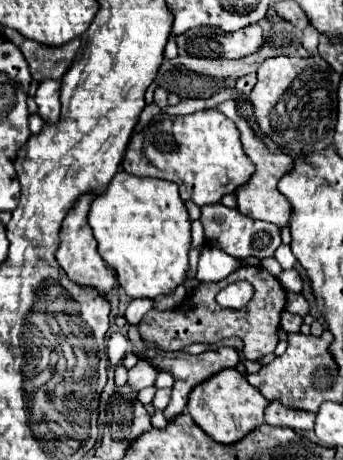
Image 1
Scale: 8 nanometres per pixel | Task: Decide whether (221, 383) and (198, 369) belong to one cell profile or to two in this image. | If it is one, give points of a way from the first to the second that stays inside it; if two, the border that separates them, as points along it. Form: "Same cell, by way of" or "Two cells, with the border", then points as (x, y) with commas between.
Two cells, with the border (189, 396), (195, 387), (214, 377), (214, 374), (218, 374), (218, 372), (226, 368), (236, 369)

